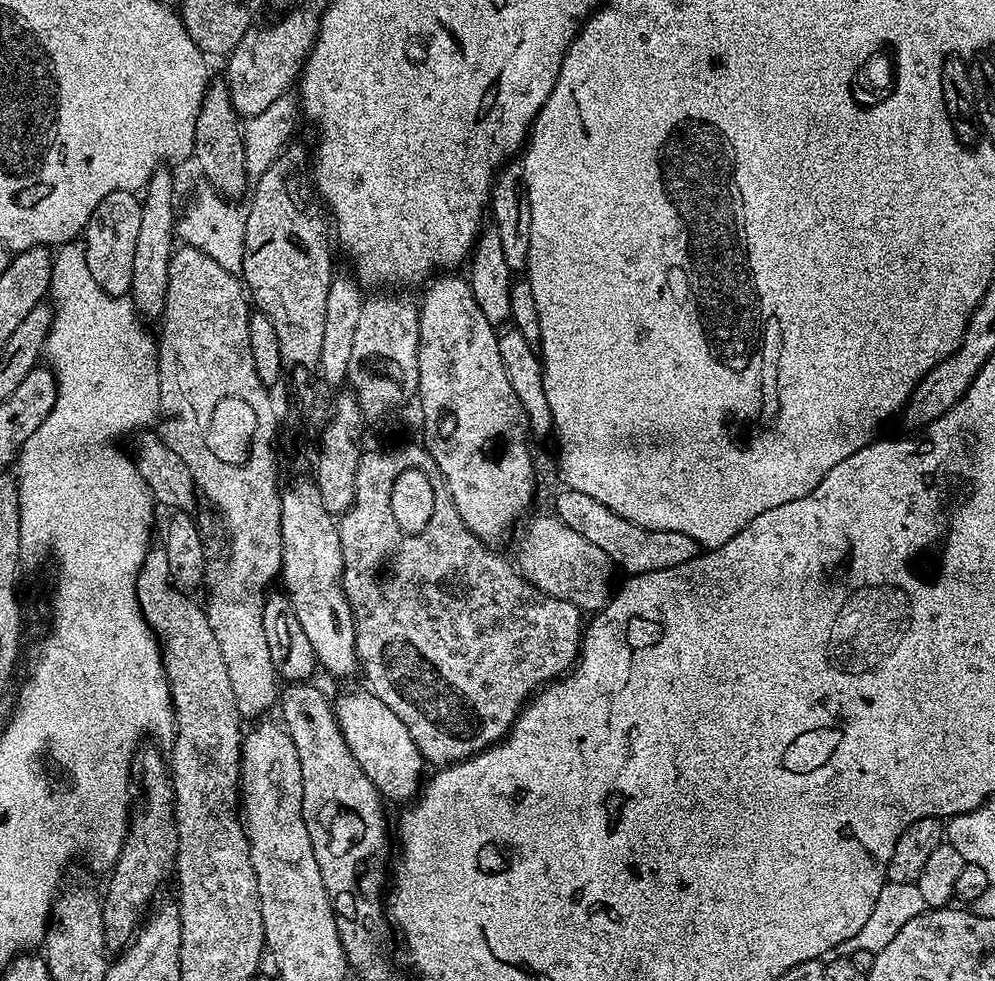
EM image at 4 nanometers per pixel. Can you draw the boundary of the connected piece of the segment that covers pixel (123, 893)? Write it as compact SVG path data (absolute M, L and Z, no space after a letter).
M148 748L139 753L138 764L144 767L144 793L140 805L135 805L128 822L123 843L116 863L111 865L112 877L108 889L103 889L104 942L109 949L120 950L131 941L142 917L153 907L157 899L156 891L164 884L164 879L173 875L176 866L178 838L174 823L174 797L169 765L160 757L156 748Z

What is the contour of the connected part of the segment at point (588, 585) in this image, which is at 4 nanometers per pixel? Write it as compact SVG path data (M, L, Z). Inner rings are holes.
M554 514L536 516L521 530L514 560L524 579L530 580L534 587L554 598L562 598L562 602L570 602L584 614L599 614L606 607L614 591L612 579L618 576L611 558L600 547L594 546L594 542L586 542L582 534L570 530L570 526L563 524Z

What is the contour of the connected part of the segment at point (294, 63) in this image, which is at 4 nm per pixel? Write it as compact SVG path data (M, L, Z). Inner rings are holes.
M301 3L285 11L273 24L261 23L248 29L234 51L226 57L228 89L232 104L241 117L247 118L266 110L283 92L299 81L304 62L312 52L316 35L320 32L322 12L312 4Z

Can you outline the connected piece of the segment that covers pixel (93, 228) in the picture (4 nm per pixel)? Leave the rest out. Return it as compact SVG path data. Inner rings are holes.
M133 193L110 194L96 207L82 233L82 251L88 272L94 274L94 282L111 296L128 296L132 286L134 245L138 243L138 229L142 223L140 205L141 201Z

